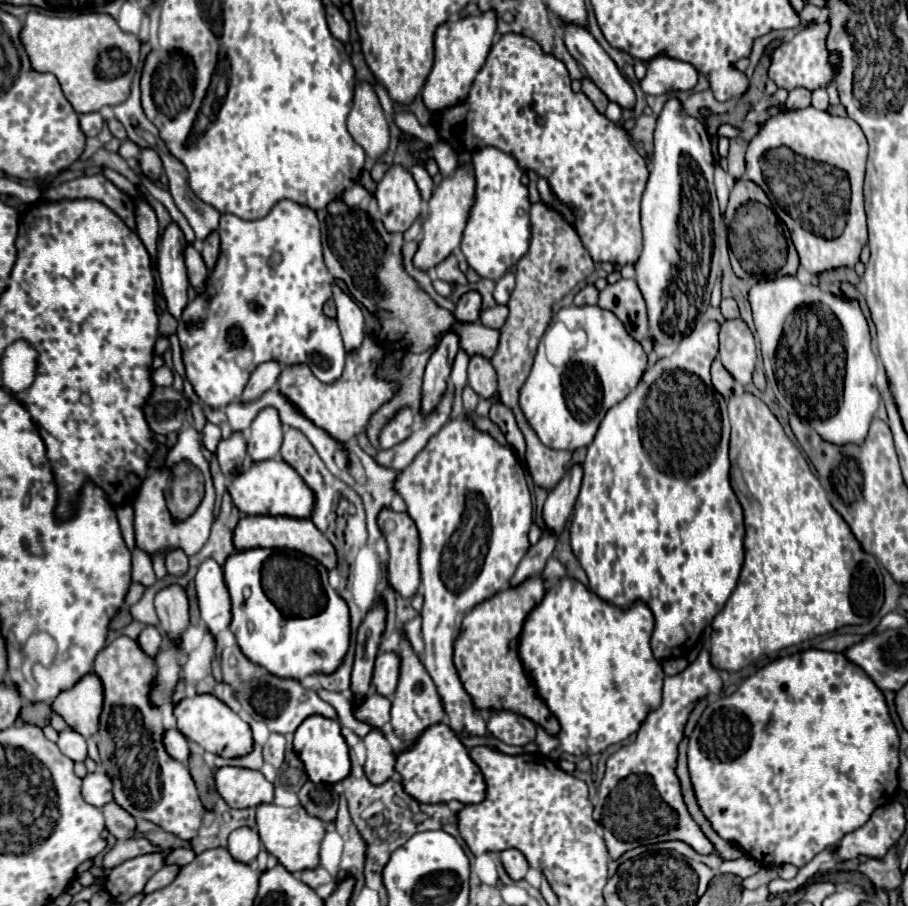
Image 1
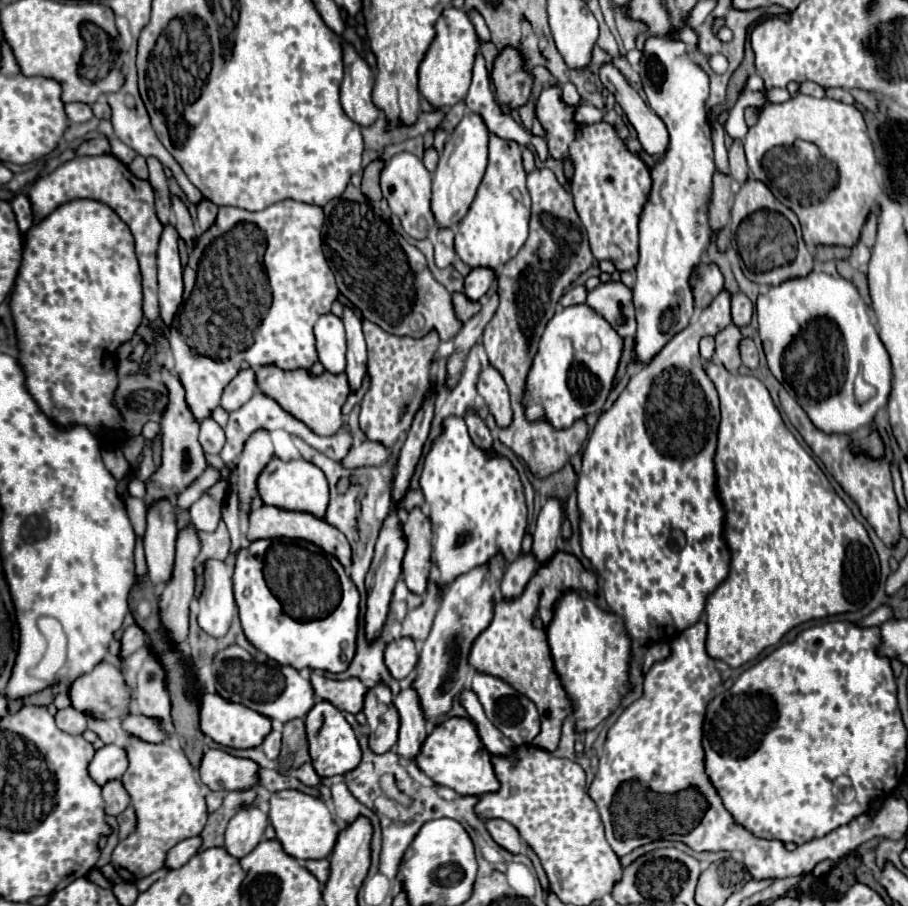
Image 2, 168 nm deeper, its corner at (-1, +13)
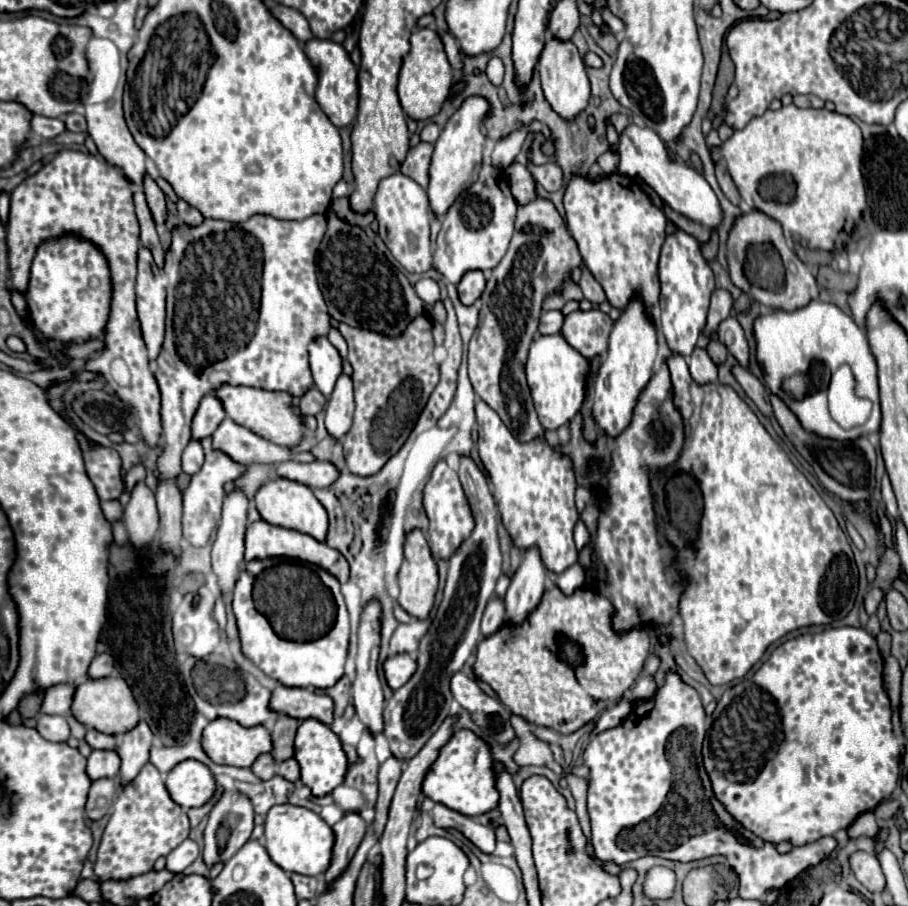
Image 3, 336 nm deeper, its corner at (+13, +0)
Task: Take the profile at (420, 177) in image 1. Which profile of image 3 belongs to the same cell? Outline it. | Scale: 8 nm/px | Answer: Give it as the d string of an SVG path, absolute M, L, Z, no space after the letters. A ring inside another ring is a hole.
M419 142L419 146L411 148L407 152L407 158L401 164L401 172L409 178L413 178L421 188L427 188L429 176L429 162L431 162L431 152L433 152L433 144L427 142Z

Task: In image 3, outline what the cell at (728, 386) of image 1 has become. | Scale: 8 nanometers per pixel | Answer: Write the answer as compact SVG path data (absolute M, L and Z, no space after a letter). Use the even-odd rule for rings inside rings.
M677 230L675 234L665 238L665 244L661 248L661 260L659 260L659 276L661 276L661 316L659 326L661 334L665 336L669 348L673 354L679 356L691 356L701 328L705 326L705 316L709 308L709 298L715 288L713 272L707 266L705 258L701 256L699 242L685 234L683 230Z

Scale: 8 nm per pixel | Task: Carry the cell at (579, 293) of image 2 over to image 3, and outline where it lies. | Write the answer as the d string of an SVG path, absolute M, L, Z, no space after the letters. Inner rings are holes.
M549 310L541 314L541 322L539 322L539 332L541 334L555 334L561 330L565 316L559 310Z

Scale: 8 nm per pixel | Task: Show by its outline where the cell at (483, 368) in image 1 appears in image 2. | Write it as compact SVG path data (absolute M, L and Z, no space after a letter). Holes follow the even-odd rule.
M491 365L485 367L479 375L477 391L485 399L491 415L497 421L497 427L509 427L511 419L513 419L513 411L511 411L511 403L509 403L507 385L505 385L503 377L499 375L499 371L495 371Z

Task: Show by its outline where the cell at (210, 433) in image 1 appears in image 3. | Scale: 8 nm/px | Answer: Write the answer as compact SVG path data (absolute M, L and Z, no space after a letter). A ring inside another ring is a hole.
M191 440L181 456L181 466L185 474L195 474L201 470L201 464L205 462L205 452L199 440Z

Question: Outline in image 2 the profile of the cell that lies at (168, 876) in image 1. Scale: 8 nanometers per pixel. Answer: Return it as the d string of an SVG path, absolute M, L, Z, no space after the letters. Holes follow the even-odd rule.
M189 837L189 839L183 839L181 843L177 843L169 853L167 853L167 863L165 867L169 869L179 869L183 867L197 851L201 849L201 837Z

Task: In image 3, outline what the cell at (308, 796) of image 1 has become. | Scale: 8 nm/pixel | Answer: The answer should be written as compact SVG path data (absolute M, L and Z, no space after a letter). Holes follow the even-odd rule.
M293 758L293 760L285 760L285 764L279 764L277 766L277 774L279 776L283 776L285 780L289 780L289 782L297 782L299 780L299 764L297 764L297 760Z

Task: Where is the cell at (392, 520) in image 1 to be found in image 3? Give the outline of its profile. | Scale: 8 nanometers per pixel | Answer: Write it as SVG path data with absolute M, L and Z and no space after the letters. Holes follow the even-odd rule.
M421 530L405 536L405 558L399 568L399 598L405 612L415 618L427 618L437 592L437 564Z

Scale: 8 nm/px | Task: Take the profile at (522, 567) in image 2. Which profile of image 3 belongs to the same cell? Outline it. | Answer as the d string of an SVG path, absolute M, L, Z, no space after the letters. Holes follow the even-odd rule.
M493 596L485 608L483 614L483 622L481 622L481 632L483 636L493 634L495 630L501 628L501 624L505 622L505 602L499 596Z

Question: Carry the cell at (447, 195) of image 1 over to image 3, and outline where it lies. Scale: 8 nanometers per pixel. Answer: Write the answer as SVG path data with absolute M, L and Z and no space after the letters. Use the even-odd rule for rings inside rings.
M467 98L461 108L449 118L449 122L445 124L445 128L441 130L439 140L435 142L435 150L433 150L433 158L431 158L431 166L429 166L429 188L427 188L427 196L429 196L429 206L431 212L441 218L447 214L447 210L451 208L451 204L457 200L457 196L469 188L469 184L473 184L473 180L477 180L477 172L481 168L481 152L483 152L483 144L485 144L485 134L481 134L479 124L483 120L483 116L487 114L489 104L485 98Z

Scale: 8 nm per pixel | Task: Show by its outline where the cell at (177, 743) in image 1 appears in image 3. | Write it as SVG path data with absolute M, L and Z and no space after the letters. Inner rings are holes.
M93 728L87 730L87 744L91 748L99 748L99 750L115 750L117 748L117 742L115 742L115 736L109 736L109 734L103 734L103 732L97 732Z

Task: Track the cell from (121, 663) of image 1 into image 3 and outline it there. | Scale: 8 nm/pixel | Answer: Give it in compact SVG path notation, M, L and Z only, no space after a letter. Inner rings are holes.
M147 762L129 784L123 784L117 790L111 818L109 818L109 824L103 832L103 840L99 846L99 854L97 854L97 862L95 862L95 876L97 876L97 880L131 880L135 876L143 876L153 870L153 864L157 858L167 856L187 836L189 836L189 818L187 818L185 810L167 792L159 770L151 762Z

